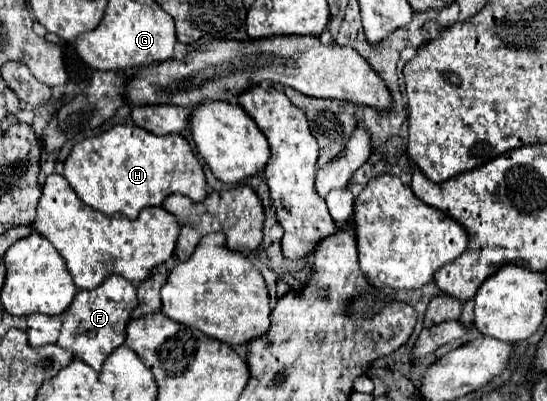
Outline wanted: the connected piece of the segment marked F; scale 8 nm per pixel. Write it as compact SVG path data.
M112 274L94 290L80 290L68 310L64 314L48 316L48 314L28 314L28 344L32 348L44 344L64 346L74 352L78 360L84 360L94 370L100 370L104 360L112 350L116 350L126 340L126 324L130 320L132 310L136 308L136 288L132 282Z

